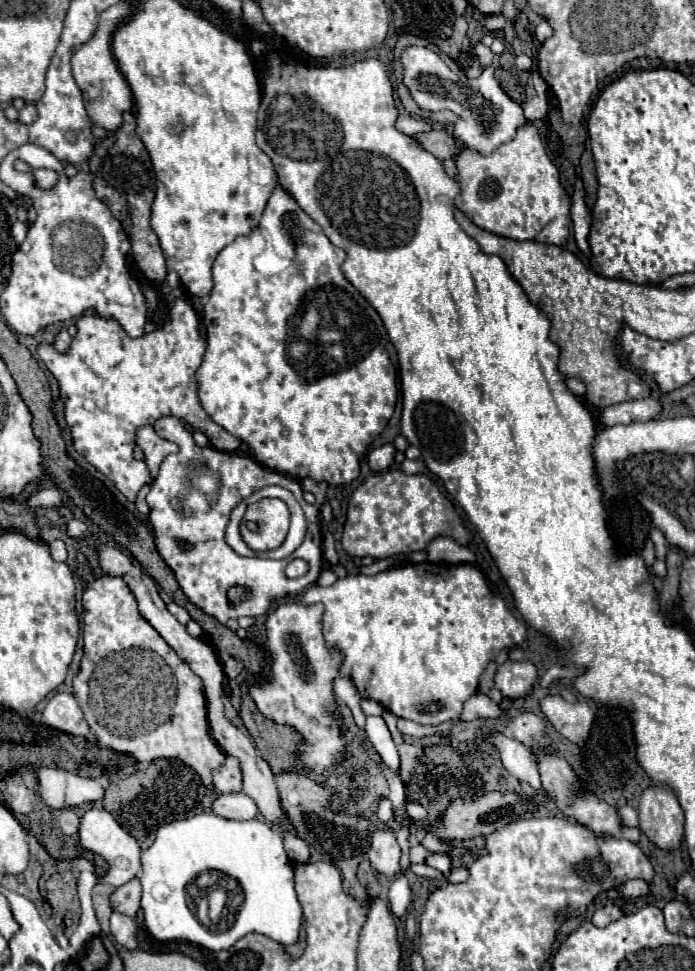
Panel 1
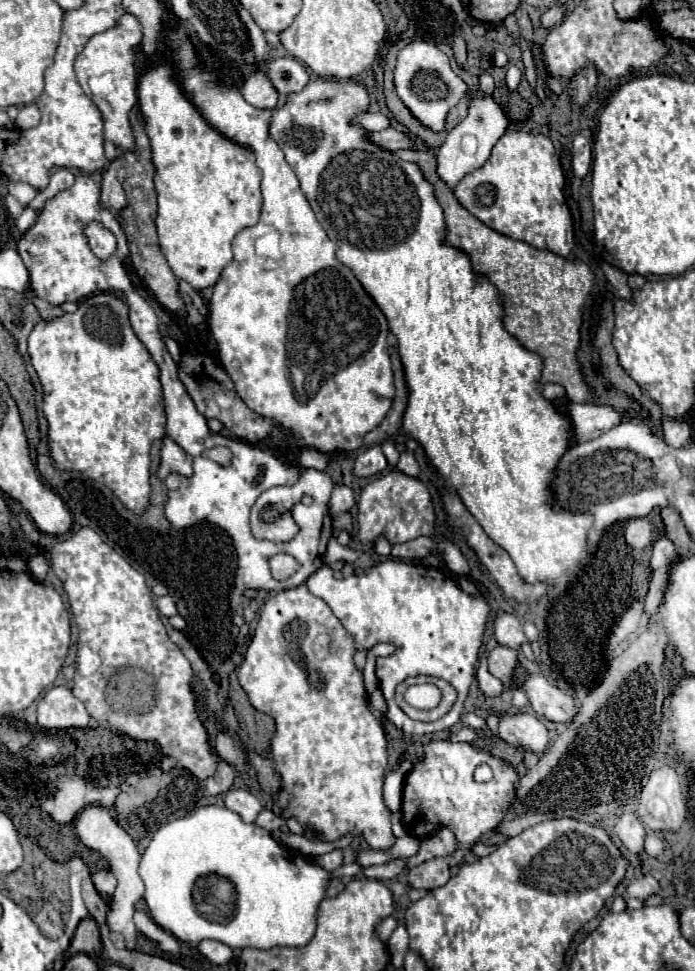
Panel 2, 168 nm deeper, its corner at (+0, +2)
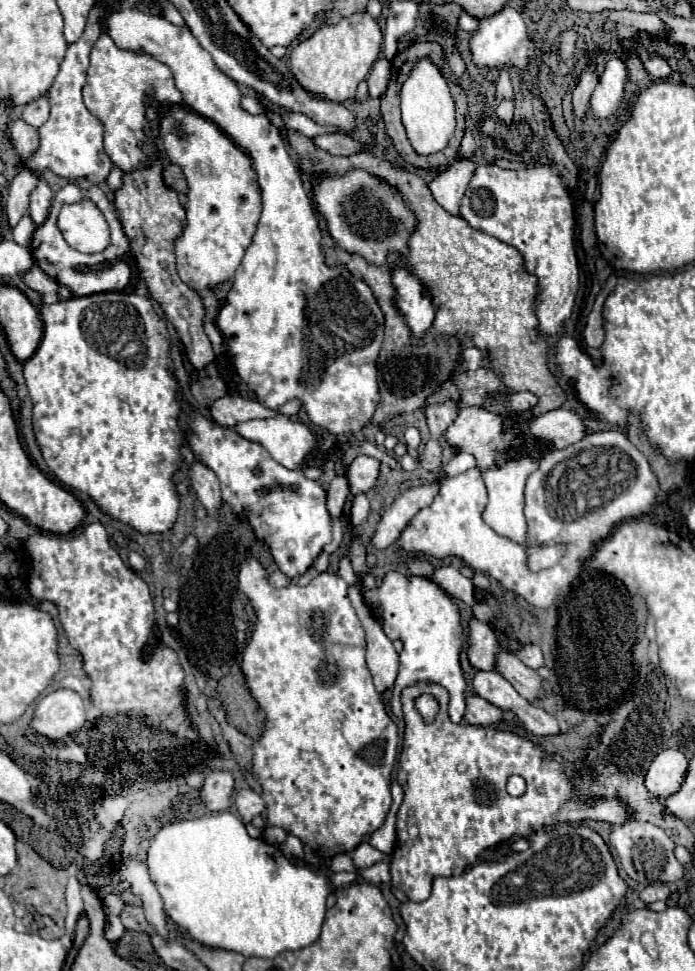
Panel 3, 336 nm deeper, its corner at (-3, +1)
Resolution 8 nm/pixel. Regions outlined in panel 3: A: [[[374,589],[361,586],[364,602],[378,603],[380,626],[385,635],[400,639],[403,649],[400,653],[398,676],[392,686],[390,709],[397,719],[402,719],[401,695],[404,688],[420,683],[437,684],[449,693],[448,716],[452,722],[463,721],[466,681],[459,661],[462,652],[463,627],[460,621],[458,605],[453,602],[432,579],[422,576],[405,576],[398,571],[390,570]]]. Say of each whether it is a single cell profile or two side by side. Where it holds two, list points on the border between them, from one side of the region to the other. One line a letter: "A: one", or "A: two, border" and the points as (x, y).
A: one

